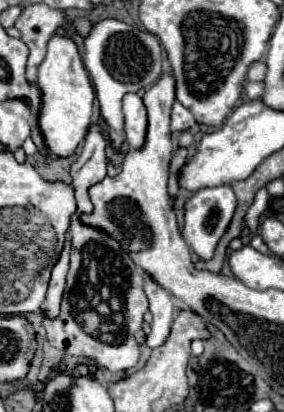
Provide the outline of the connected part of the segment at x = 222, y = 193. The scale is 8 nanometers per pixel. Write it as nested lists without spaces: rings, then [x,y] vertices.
[[[216,186],[212,190],[198,190],[188,202],[186,202],[186,212],[184,212],[184,238],[192,246],[192,250],[202,258],[210,260],[214,256],[214,248],[218,246],[218,240],[226,232],[232,216],[236,210],[236,196],[230,186]]]

